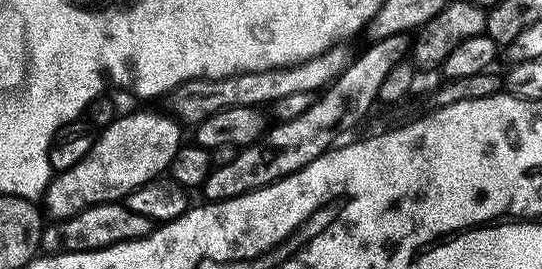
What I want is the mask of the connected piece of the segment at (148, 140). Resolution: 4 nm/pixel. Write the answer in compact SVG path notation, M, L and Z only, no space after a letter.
M135 111L132 115L120 114L96 134L93 149L89 149L77 165L52 178L45 192L52 220L68 219L93 205L126 200L141 185L160 178L170 168L177 149L184 142L182 129L167 113Z

